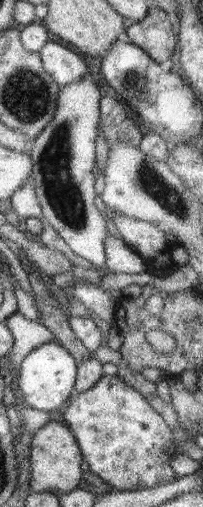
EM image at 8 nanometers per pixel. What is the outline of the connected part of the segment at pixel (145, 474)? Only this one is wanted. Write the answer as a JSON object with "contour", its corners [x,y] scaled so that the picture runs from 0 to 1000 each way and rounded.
{"contour":[[[576,740],[498,744],[473,757],[424,773],[345,785],[305,817],[310,834],[374,866],[414,911],[453,935],[473,935],[502,953],[562,968],[660,968],[719,963],[768,963],[808,951],[867,943],[867,933],[837,923],[808,880],[847,872],[847,852],[808,828],[660,765],[586,750]]]}

